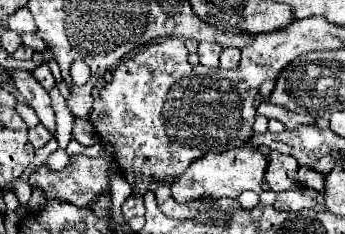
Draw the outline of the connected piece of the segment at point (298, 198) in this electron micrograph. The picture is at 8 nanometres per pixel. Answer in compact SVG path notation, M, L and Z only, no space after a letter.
M306 188L306 190L288 190L288 192L278 192L274 208L280 212L298 212L298 208L314 208L325 210L324 202L318 202L320 196L318 192Z

